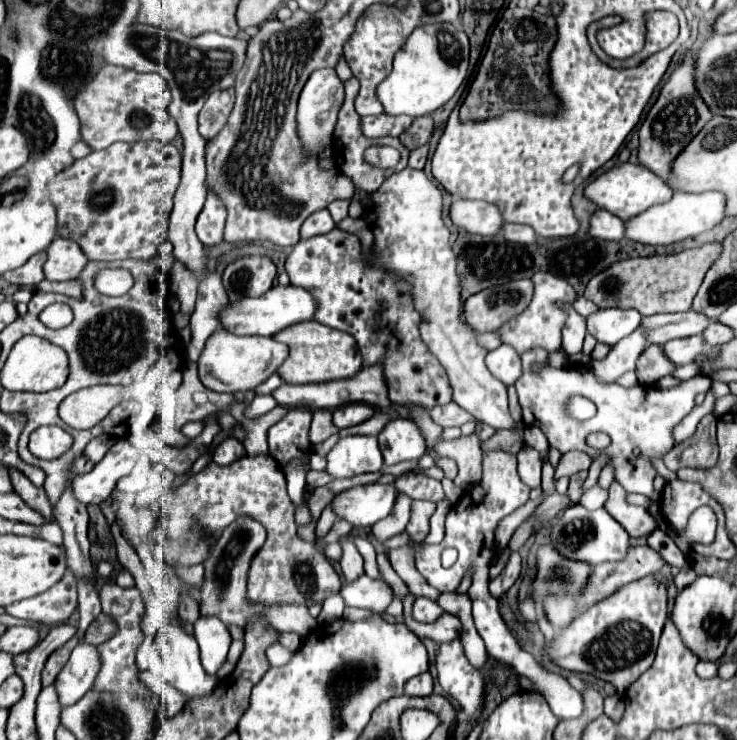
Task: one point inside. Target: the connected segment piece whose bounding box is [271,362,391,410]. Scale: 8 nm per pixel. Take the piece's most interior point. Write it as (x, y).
(371, 387)

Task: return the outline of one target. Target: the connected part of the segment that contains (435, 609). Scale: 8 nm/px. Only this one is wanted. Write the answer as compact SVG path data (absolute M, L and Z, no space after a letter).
M417 598L413 604L413 618L417 622L435 622L443 614L443 608L431 602L429 598Z

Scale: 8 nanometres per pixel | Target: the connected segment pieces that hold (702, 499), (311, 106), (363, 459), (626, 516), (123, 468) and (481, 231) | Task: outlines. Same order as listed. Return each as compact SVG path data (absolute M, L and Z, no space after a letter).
M671 480L667 482L667 486L663 488L661 494L661 514L663 518L669 519L669 523L677 529L683 529L695 510L703 504L709 506L707 498L711 498L711 494L687 494L687 490L695 490L695 486L699 486L699 490L705 490L699 482L687 482L687 480Z
M321 68L315 70L299 98L299 112L297 112L297 124L299 124L299 136L305 144L305 154L307 156L317 156L325 144L333 136L333 128L337 122L337 112L343 104L343 80L337 76L335 68Z
M345 436L327 454L327 472L333 478L351 478L355 474L379 472L383 456L375 436Z
M613 482L609 488L609 500L605 504L605 510L629 532L631 538L649 536L653 530L657 530L657 522L645 508L629 504L625 494L625 488L619 486L619 482Z
M117 440L107 450L103 460L93 466L93 470L85 474L77 474L73 478L71 482L73 496L85 506L101 504L113 492L117 480L131 472L135 460L137 460L135 448L125 440Z
M455 200L451 204L451 220L471 234L495 236L501 234L505 220L501 210L489 202Z

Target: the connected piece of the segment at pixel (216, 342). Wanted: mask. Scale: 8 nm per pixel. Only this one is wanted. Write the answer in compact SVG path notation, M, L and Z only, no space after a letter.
M217 330L207 340L199 358L199 380L213 392L245 392L257 388L287 360L289 346L265 336L237 336L229 330Z

